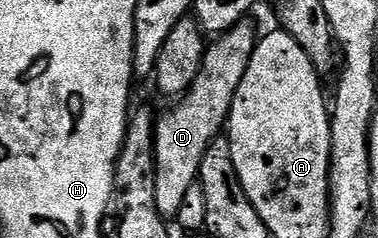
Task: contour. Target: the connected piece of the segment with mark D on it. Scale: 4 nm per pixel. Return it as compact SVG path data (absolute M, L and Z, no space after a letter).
M241 21L213 39L216 40L207 44L202 69L194 85L165 115L161 114L156 120L154 197L158 201L158 213L165 217L176 216L190 185L200 178L200 166L206 149L225 130L238 85L242 85L242 77L258 42L258 31L248 21Z

